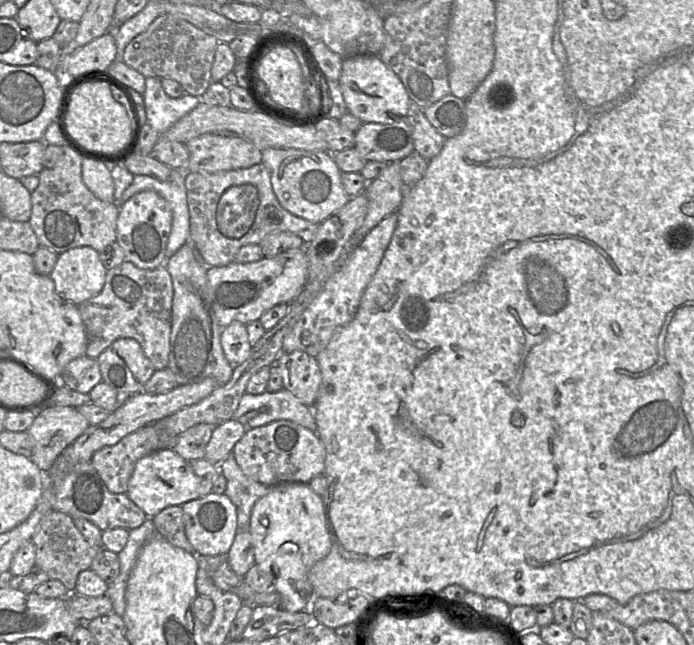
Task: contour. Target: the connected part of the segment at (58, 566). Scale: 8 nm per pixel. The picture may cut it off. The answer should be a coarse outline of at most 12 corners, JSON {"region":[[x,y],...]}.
{"region":[[51,510],[31,540],[35,565],[75,592],[103,548]]}

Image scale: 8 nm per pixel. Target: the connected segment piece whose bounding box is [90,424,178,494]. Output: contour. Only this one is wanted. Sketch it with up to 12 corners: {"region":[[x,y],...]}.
{"region":[[148,424],[90,462],[110,492],[126,493],[136,462],[178,435]]}

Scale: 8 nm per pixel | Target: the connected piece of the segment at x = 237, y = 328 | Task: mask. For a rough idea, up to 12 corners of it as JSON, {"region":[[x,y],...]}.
{"region":[[246,324],[223,328],[221,345],[227,360],[239,365],[252,349]]}

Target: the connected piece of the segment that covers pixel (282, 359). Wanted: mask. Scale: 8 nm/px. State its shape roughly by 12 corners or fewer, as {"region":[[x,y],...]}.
{"region":[[282,352],[284,388],[313,408],[322,381],[316,358]]}

